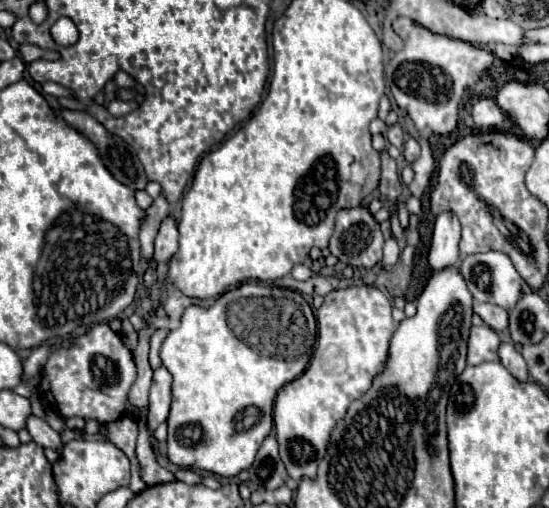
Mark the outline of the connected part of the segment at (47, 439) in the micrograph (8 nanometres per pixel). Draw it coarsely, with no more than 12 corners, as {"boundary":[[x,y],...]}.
{"boundary":[[35,414],[25,426],[43,448],[63,448],[59,434]]}

